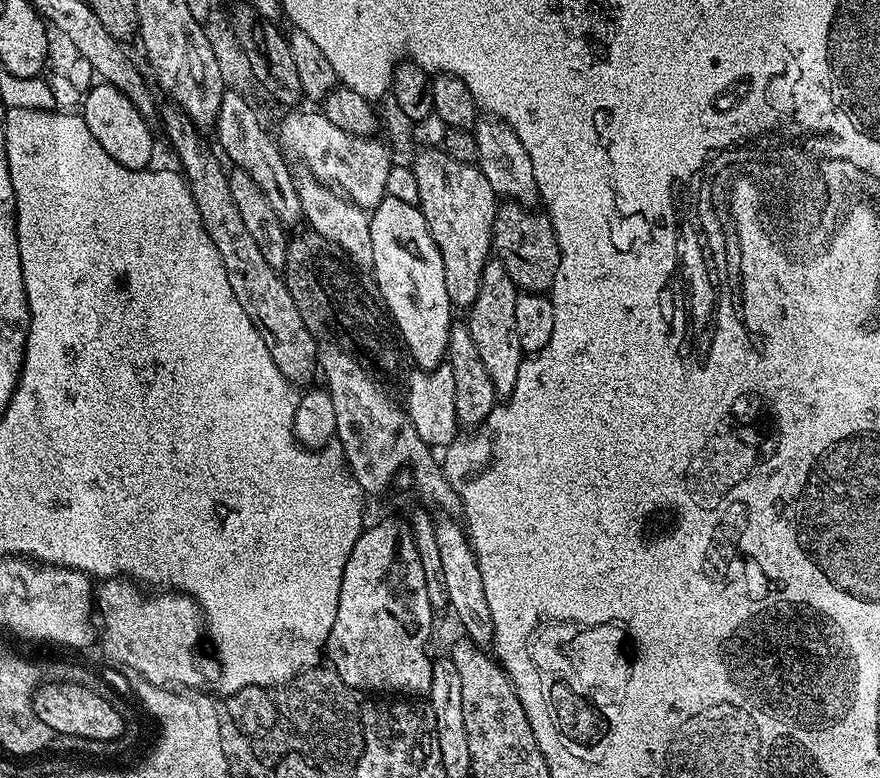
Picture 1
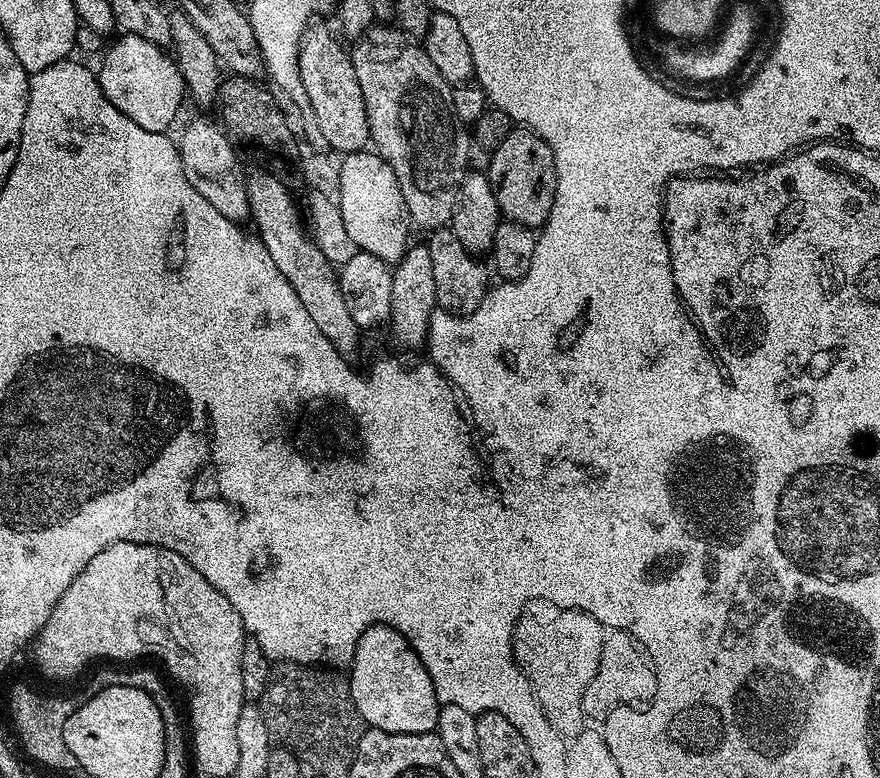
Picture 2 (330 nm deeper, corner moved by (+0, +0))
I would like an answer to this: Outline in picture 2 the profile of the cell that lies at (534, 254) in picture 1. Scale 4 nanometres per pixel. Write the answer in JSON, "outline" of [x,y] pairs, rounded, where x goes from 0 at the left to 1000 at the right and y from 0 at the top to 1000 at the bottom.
{"outline":[[[594,162],[583,163],[570,188],[557,197],[556,206],[559,207],[552,215],[552,225],[564,247],[569,279],[584,288],[613,294],[623,283],[632,248],[632,210],[622,180]]]}

